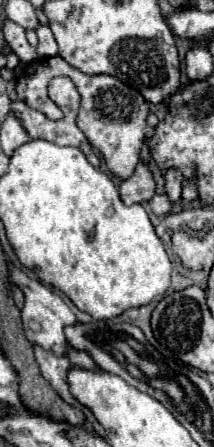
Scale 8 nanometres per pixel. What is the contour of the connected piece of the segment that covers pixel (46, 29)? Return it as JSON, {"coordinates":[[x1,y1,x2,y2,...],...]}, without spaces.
{"coordinates":[[40,26,36,30,38,34,38,48,36,48,36,54,40,60,48,58,48,56,56,56,58,54,58,44,54,40,54,34,50,30,50,26]]}

